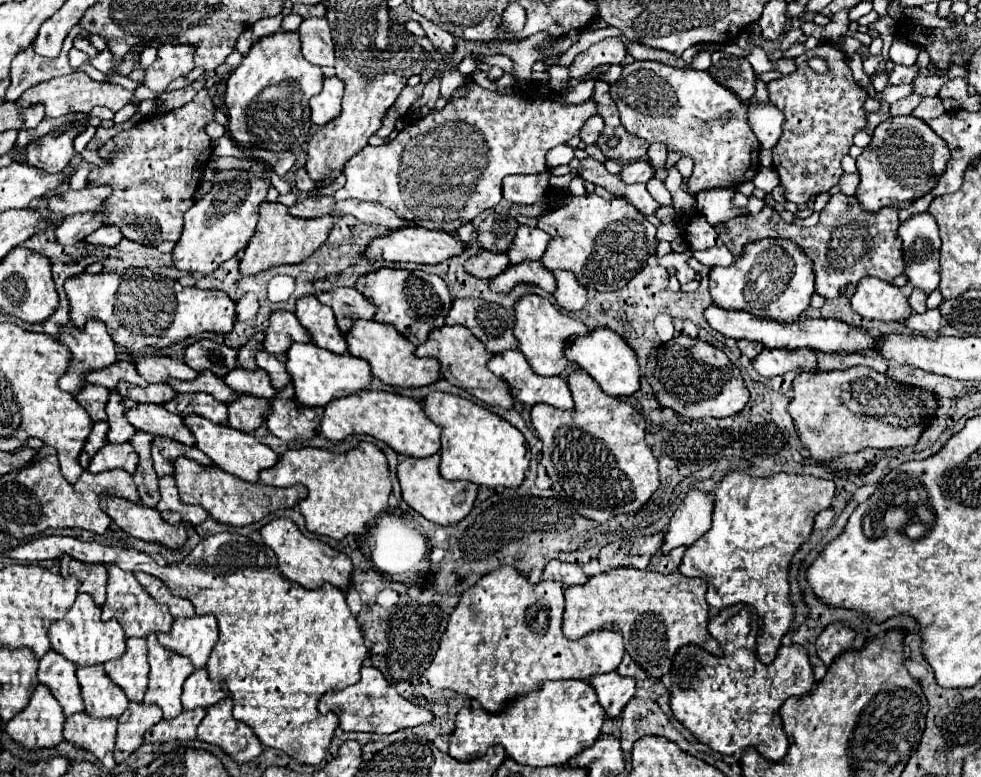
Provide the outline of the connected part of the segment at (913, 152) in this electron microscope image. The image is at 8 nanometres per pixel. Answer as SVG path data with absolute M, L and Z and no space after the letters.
M898 115L882 121L872 135L870 145L856 159L860 185L856 197L866 211L876 213L882 207L908 207L936 187L950 161L948 145L918 117Z

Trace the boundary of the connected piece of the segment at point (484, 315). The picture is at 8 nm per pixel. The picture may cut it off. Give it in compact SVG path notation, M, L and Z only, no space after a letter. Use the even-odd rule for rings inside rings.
M454 299L446 315L446 325L464 325L472 335L484 343L490 353L502 353L504 349L516 349L516 337L512 333L514 317L498 303L484 299Z

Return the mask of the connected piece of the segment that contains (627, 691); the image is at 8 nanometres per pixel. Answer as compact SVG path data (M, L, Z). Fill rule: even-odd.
M616 671L594 675L590 679L590 685L596 689L598 701L608 717L618 717L636 691L636 679L618 675Z

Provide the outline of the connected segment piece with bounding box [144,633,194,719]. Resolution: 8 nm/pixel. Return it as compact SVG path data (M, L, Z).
M156 633L148 635L150 681L144 695L146 703L156 703L164 711L164 719L176 717L182 711L180 695L186 677L194 671L192 661L180 653L172 653L158 643Z

